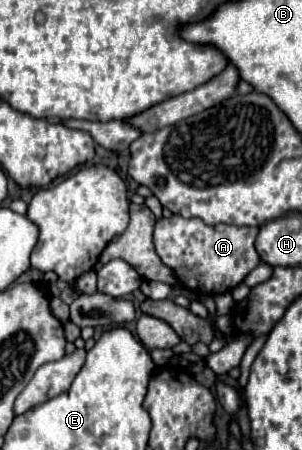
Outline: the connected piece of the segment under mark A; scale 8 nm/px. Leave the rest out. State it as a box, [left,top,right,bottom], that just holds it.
[154,218,260,294]

